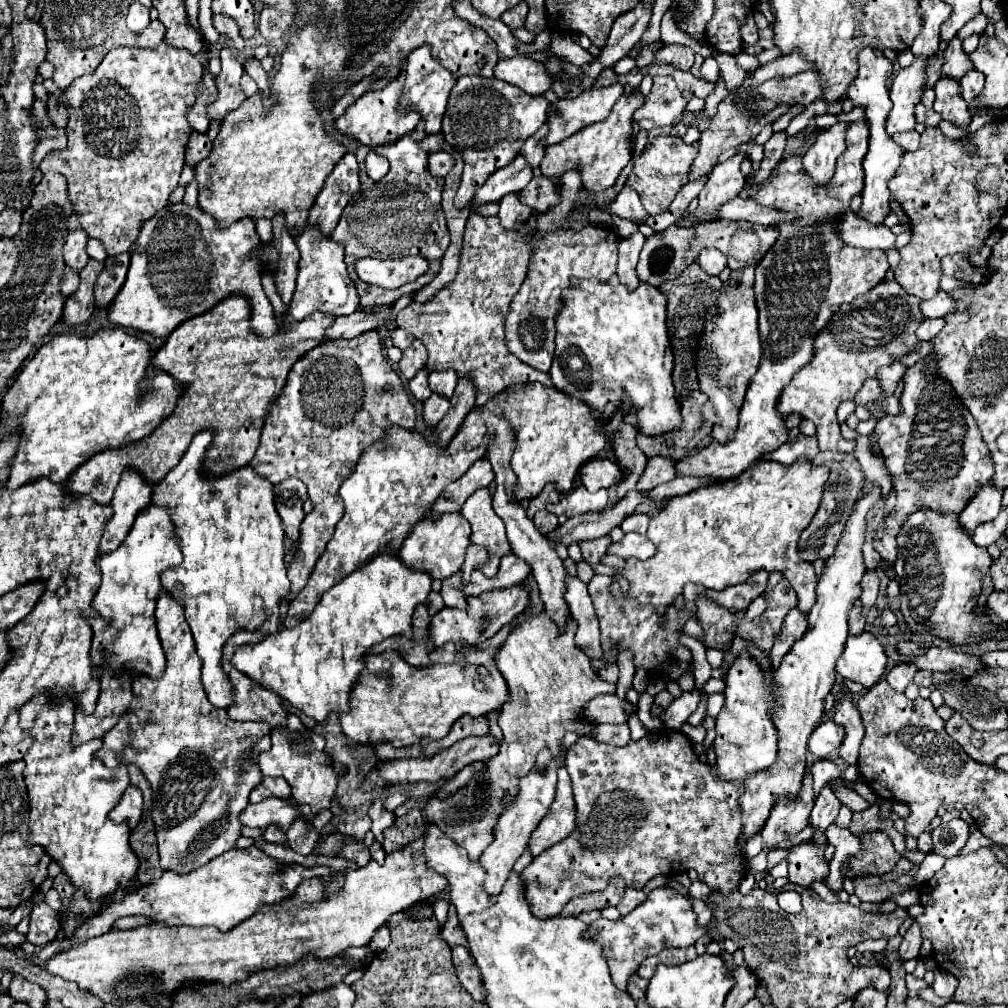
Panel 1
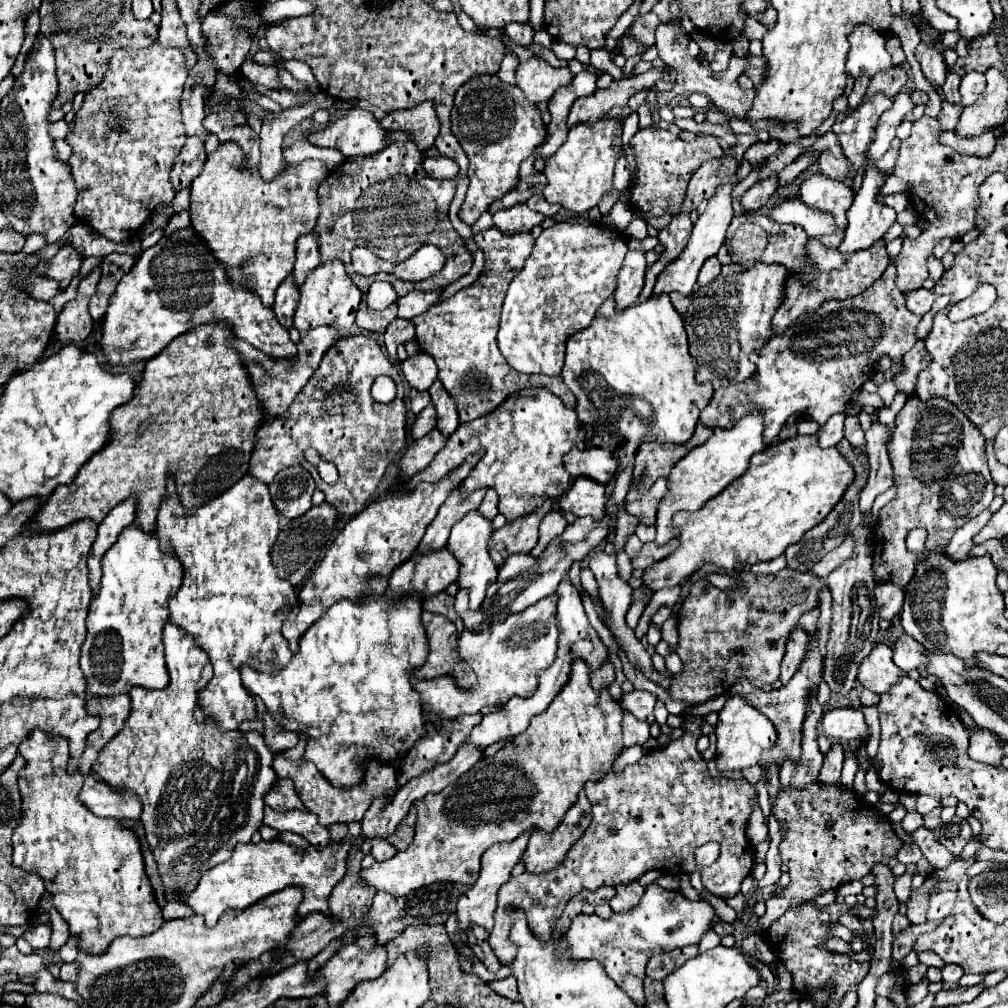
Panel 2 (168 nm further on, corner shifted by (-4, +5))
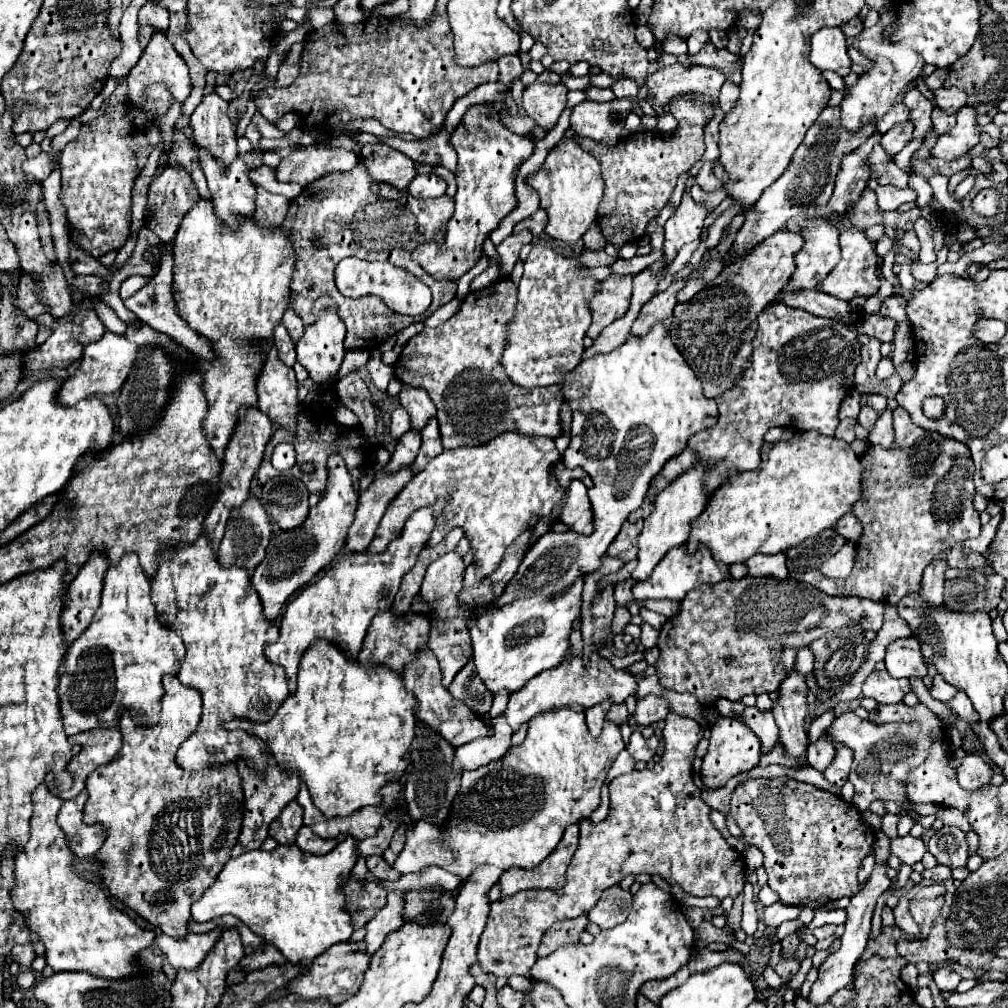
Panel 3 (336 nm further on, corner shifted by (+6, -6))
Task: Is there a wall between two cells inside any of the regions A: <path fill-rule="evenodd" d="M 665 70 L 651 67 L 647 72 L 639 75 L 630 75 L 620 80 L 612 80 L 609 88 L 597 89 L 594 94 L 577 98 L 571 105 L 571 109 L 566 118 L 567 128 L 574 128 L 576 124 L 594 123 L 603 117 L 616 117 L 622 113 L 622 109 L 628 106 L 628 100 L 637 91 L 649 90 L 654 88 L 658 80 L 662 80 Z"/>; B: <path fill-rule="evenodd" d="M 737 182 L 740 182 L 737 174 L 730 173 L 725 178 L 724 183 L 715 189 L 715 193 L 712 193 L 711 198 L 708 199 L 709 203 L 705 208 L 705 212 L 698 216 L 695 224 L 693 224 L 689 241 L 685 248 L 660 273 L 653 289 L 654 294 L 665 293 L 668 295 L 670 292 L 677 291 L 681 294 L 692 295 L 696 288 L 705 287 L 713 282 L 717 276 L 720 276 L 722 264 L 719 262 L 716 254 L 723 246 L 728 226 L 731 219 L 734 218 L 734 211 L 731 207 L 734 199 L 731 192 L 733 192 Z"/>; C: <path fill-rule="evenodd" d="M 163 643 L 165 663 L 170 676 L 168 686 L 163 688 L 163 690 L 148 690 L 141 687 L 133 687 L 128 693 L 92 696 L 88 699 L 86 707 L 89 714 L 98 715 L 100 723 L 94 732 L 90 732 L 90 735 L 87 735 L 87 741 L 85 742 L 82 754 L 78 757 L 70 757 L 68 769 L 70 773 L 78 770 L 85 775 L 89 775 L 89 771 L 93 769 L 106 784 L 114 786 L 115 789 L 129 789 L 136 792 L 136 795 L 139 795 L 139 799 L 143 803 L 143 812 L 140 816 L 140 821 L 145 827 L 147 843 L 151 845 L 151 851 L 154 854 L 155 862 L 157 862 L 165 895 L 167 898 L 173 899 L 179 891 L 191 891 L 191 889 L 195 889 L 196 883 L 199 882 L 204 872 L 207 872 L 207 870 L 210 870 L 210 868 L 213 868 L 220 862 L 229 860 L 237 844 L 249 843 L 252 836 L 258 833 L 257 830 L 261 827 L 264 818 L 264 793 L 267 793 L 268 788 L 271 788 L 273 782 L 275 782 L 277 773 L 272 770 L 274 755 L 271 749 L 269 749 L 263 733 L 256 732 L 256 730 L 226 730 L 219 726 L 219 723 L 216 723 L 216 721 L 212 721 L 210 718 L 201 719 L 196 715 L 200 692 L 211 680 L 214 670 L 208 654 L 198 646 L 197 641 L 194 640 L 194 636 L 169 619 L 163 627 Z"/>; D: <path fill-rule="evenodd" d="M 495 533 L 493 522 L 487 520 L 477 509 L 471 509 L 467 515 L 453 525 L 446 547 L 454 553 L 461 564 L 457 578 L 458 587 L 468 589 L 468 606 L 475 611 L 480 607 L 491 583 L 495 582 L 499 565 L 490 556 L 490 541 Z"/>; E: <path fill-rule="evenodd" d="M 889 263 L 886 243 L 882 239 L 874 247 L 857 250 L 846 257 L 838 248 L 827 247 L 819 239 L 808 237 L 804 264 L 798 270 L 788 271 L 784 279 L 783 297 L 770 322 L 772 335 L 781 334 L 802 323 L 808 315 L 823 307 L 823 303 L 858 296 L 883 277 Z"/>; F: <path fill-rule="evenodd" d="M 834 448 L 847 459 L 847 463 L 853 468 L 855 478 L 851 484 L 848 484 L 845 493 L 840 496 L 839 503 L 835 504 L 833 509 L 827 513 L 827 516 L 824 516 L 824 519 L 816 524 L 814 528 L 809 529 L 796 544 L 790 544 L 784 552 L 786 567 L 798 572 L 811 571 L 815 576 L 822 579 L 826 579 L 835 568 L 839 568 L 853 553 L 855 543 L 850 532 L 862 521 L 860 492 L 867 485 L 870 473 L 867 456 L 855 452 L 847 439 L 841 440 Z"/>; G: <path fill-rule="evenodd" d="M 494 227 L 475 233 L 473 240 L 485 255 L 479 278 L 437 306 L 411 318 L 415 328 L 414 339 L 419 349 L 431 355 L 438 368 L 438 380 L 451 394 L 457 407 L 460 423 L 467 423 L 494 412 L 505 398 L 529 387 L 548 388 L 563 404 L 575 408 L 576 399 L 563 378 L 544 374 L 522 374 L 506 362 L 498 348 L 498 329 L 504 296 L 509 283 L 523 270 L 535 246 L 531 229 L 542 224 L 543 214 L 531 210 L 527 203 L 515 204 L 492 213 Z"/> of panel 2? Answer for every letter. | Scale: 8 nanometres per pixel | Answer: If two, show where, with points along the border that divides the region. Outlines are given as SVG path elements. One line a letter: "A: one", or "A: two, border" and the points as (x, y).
A: one
B: two, border (715, 255), (711, 255), (700, 267), (695, 283), (697, 287)
C: two, border (128, 693), (130, 712), (122, 727), (100, 748), (96, 759), (91, 765), (92, 768)
D: one
E: one
F: two, border (849, 533), (840, 544), (821, 557), (812, 566), (811, 570)
G: two, border (494, 227), (498, 227), (507, 233), (529, 231)

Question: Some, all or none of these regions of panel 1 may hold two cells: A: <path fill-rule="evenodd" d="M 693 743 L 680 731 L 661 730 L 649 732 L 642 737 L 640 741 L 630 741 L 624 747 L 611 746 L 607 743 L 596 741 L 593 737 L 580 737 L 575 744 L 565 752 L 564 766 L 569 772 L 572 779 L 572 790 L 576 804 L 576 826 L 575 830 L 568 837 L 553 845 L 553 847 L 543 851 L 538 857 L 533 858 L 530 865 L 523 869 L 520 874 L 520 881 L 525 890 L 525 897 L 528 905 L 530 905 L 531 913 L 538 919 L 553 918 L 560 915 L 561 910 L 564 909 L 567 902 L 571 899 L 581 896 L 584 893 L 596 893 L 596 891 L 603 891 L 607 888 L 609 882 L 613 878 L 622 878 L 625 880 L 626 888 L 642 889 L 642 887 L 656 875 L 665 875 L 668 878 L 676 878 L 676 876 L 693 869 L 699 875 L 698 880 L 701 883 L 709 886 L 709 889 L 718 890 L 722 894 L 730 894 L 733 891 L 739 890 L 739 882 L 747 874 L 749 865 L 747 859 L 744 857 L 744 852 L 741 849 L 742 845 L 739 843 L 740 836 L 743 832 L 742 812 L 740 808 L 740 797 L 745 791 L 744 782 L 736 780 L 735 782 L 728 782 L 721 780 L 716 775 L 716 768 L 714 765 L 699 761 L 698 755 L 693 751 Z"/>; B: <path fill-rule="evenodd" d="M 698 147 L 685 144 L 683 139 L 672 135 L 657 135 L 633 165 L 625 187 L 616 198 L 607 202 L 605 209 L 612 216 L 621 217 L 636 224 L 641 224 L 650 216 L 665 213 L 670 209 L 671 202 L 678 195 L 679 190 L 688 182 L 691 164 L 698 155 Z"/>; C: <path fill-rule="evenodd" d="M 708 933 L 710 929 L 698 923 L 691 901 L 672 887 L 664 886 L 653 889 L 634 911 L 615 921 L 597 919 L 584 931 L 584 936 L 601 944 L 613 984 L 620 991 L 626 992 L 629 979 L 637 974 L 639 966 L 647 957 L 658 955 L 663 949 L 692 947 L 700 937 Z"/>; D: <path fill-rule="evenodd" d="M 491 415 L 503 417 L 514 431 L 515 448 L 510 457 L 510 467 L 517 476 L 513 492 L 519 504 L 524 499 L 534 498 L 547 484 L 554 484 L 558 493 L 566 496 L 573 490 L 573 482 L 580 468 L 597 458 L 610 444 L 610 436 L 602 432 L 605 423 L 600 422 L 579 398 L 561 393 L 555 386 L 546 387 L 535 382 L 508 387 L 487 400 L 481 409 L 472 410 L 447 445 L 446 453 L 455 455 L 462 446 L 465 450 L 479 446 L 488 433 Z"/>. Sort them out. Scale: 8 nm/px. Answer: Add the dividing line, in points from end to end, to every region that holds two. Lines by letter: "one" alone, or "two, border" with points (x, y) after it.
A: one
B: two, border (626, 185), (630, 186), (638, 194), (640, 203), (650, 215)
C: one
D: one

